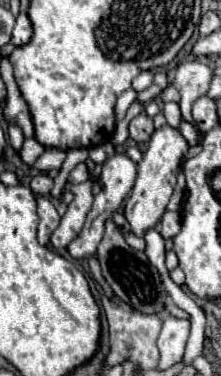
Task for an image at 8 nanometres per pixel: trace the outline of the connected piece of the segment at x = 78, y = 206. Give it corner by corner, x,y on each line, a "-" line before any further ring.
89,178
87,182
81,182
81,184
75,184
75,186
69,188
75,198
69,204
65,216
61,218
59,228
51,236
51,246
55,250
65,248
81,232
81,228
85,224
85,218
87,218
87,212
91,210
91,204
93,204
93,194
91,194
93,184
95,184
93,178

